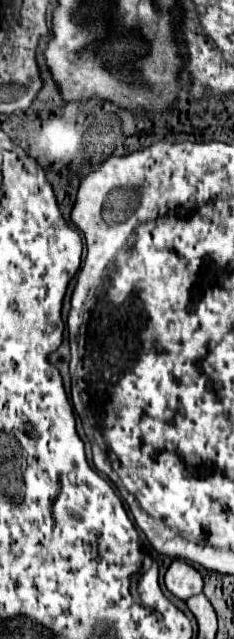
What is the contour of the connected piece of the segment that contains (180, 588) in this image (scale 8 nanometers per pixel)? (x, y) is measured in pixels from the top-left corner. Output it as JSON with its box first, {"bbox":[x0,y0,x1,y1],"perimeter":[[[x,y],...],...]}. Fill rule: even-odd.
{"bbox":[164,560,202,602],"perimeter":[[[174,560],[164,576],[164,584],[168,592],[172,592],[178,600],[186,602],[190,596],[196,596],[202,592],[202,576],[198,570],[194,570],[190,564]]]}

